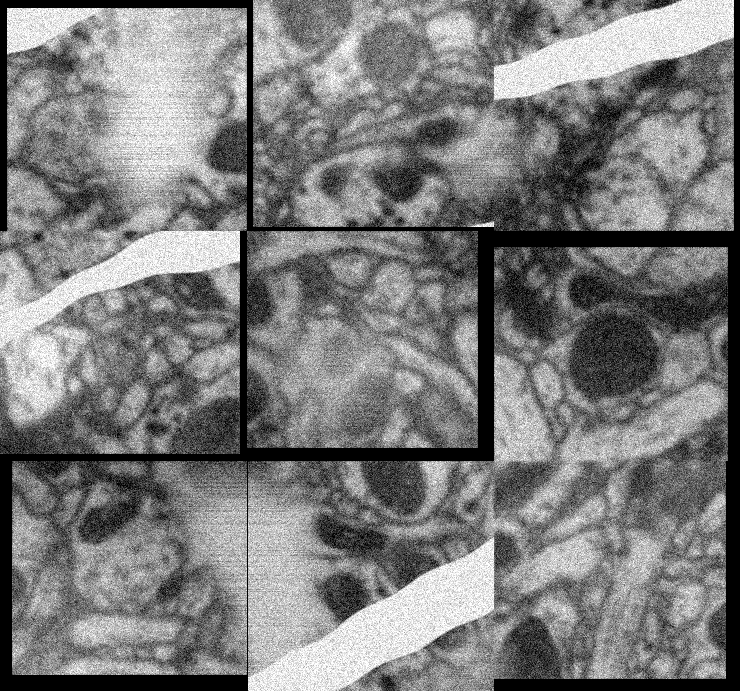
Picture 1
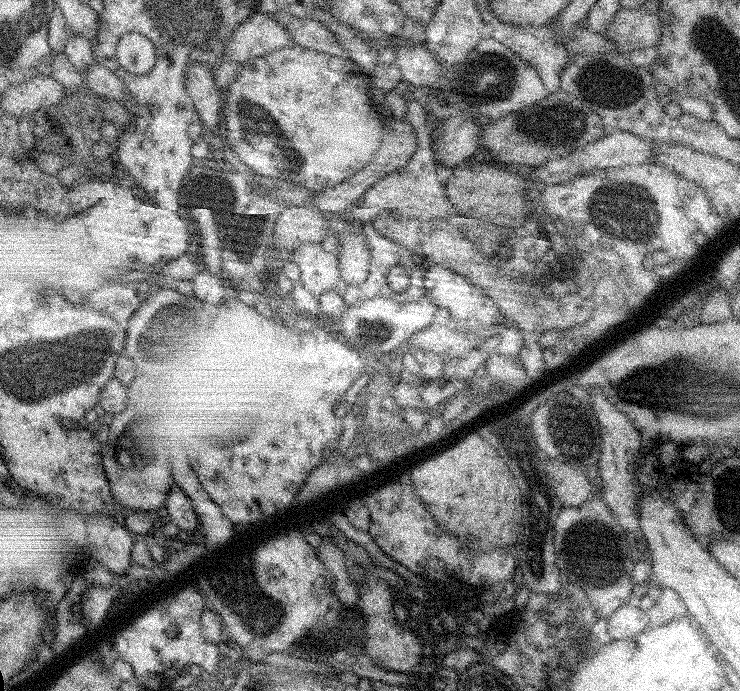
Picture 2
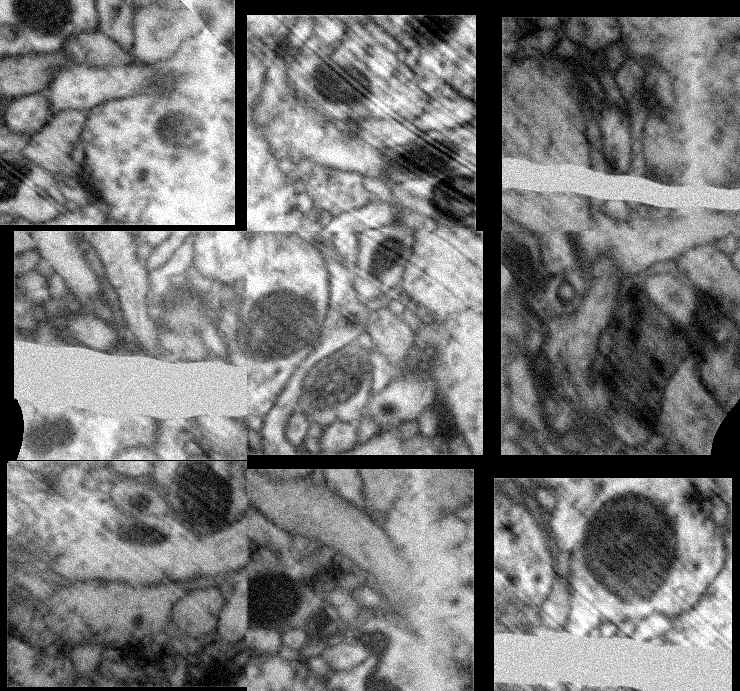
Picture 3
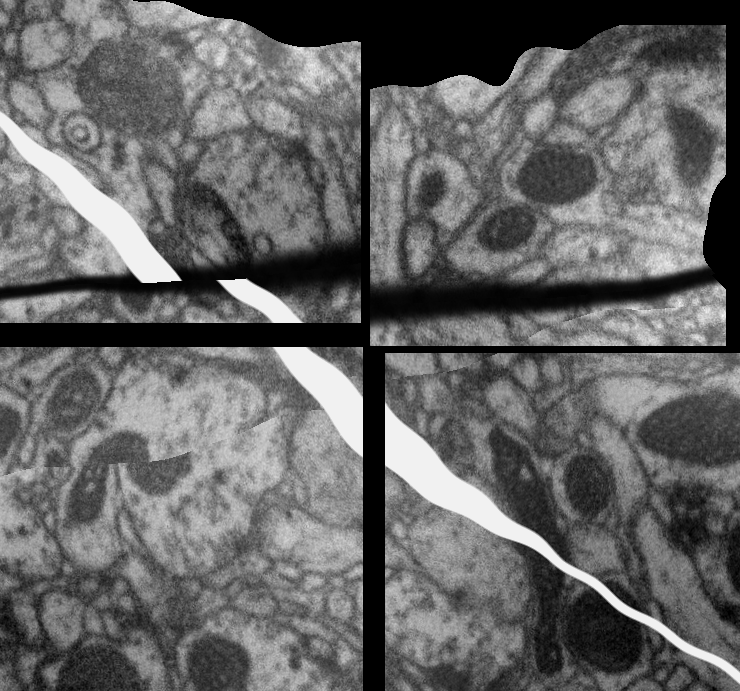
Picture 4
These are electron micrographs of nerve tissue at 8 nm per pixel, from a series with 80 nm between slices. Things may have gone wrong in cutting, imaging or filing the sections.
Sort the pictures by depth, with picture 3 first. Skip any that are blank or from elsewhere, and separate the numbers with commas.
3, 2, 4, 1

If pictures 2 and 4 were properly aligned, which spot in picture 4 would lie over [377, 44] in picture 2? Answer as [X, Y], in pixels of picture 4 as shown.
[321, 115]

